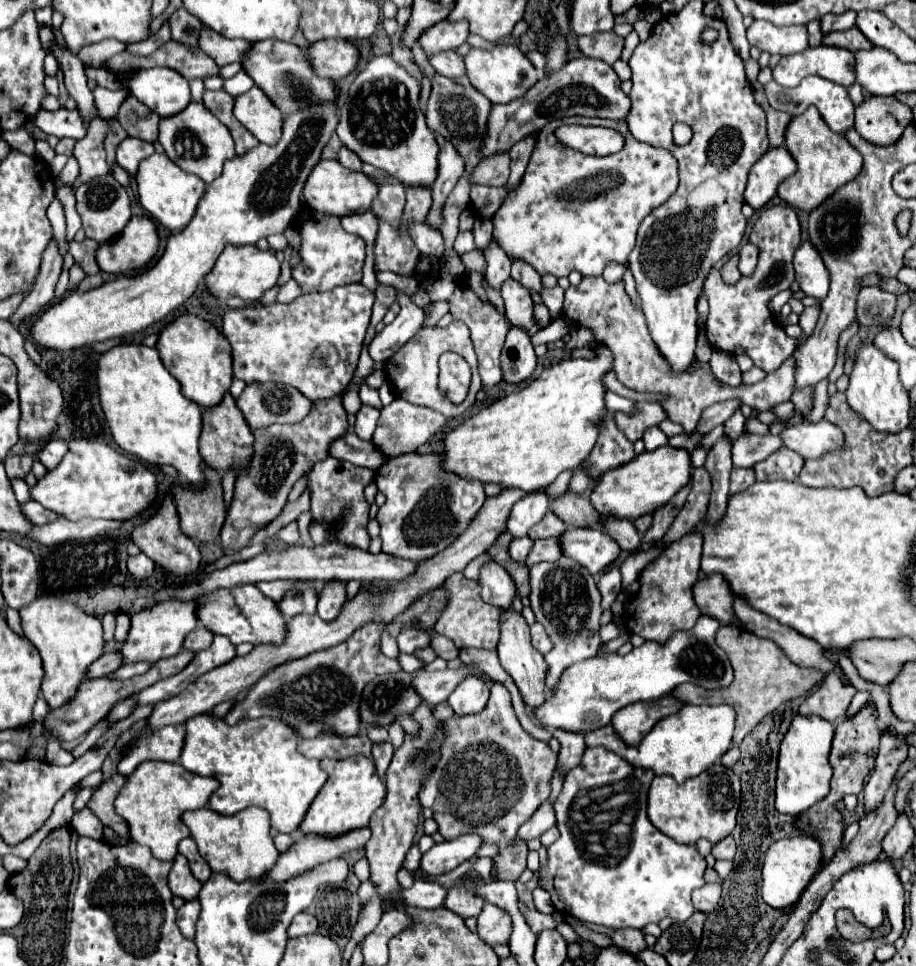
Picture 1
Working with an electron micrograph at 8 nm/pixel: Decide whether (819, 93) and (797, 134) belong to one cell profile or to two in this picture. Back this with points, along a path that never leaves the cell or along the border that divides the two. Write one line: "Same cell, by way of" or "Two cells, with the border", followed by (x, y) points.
Two cells, with the border (793, 118), (802, 115), (811, 106), (816, 106), (828, 127), (834, 133), (844, 134)

